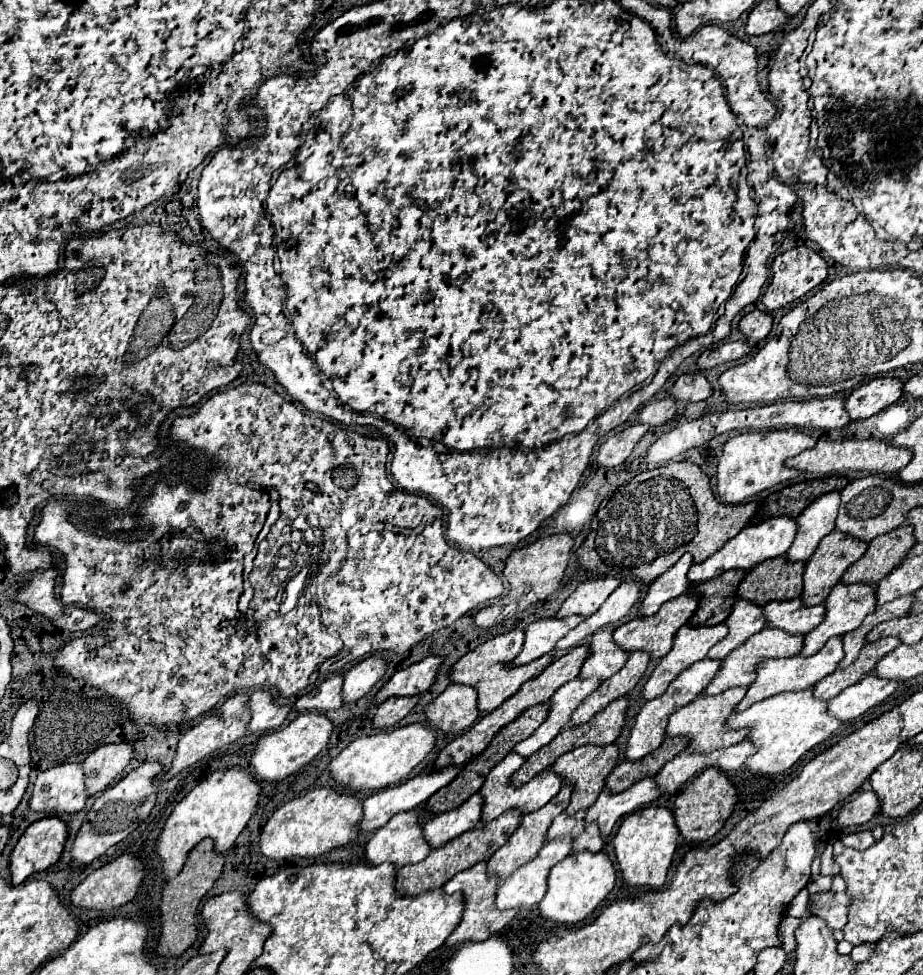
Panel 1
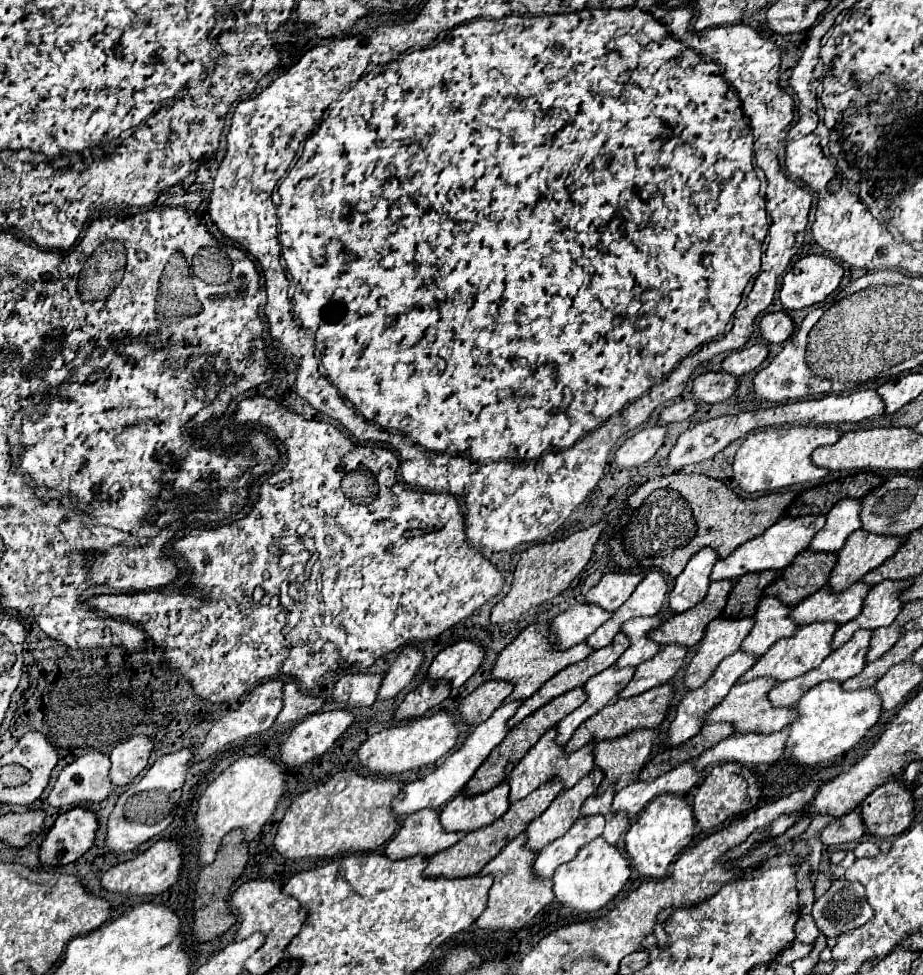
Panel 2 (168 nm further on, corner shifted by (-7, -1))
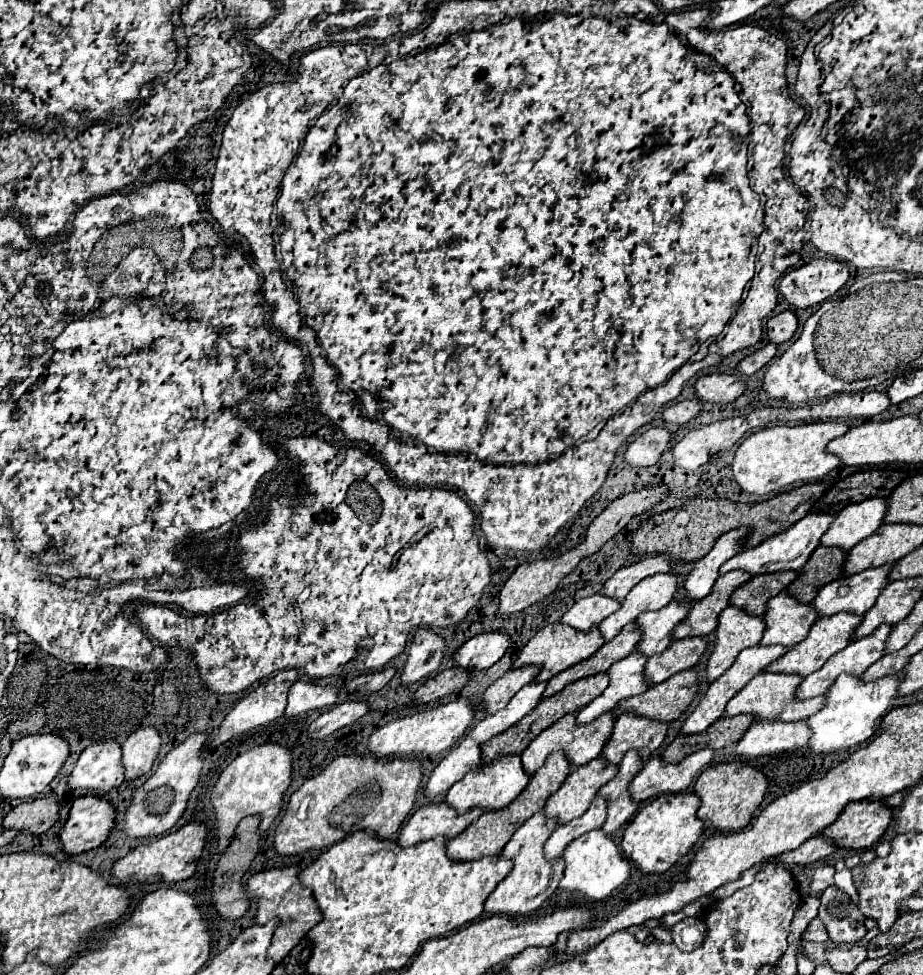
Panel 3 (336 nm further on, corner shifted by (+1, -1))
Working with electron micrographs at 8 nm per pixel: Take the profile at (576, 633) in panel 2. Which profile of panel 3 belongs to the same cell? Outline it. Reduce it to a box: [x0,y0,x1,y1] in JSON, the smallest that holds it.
[562,594,622,630]

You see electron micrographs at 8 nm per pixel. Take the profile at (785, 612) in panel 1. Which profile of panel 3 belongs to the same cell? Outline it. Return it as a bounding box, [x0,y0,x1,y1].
[812,564,892,616]

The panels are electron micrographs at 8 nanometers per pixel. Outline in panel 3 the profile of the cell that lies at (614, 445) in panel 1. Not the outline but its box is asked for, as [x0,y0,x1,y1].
[624,428,670,466]

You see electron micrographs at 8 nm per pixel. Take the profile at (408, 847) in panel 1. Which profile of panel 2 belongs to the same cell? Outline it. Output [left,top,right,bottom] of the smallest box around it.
[384,808,462,860]

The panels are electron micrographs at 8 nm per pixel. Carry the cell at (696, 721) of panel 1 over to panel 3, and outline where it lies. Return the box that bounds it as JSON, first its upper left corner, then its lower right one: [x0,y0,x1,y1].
[726,672,826,722]

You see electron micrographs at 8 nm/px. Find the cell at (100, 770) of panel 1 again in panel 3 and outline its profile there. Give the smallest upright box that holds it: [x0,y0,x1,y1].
[122,726,162,780]

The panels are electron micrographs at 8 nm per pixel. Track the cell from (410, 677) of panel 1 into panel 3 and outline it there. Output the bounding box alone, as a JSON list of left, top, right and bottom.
[454,632,510,670]

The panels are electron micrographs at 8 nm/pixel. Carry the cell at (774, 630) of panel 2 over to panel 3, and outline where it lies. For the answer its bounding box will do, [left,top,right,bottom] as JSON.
[760,592,820,648]

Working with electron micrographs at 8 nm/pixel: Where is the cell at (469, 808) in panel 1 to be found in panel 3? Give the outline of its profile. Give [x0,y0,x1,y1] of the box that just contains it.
[446,754,530,812]

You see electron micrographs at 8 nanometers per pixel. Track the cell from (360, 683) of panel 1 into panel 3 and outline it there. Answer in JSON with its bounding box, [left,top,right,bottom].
[402,630,446,684]

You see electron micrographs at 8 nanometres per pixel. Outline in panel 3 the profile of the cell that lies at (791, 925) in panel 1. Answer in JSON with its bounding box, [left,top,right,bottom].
[802,918,830,942]

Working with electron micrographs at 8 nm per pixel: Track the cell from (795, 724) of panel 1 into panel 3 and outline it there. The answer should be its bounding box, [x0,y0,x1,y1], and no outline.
[808,674,904,754]

